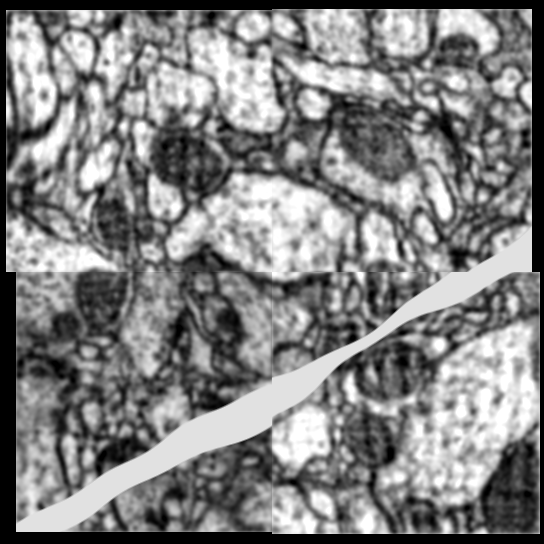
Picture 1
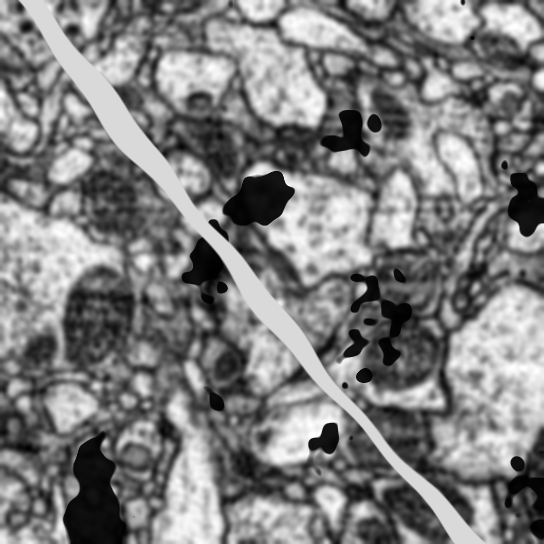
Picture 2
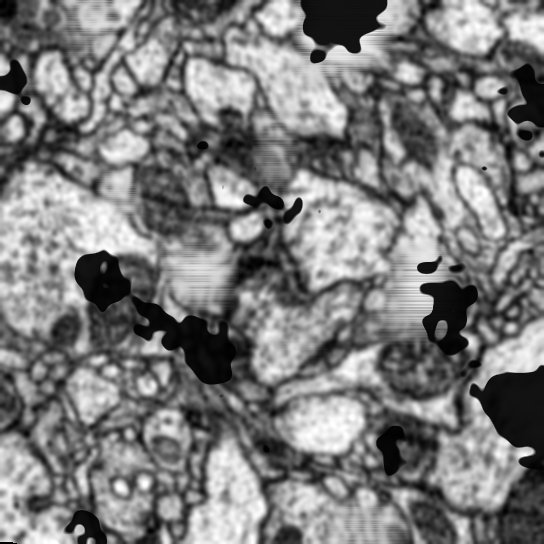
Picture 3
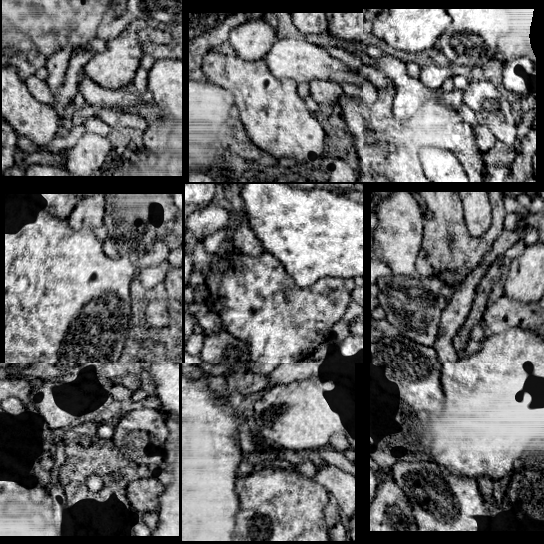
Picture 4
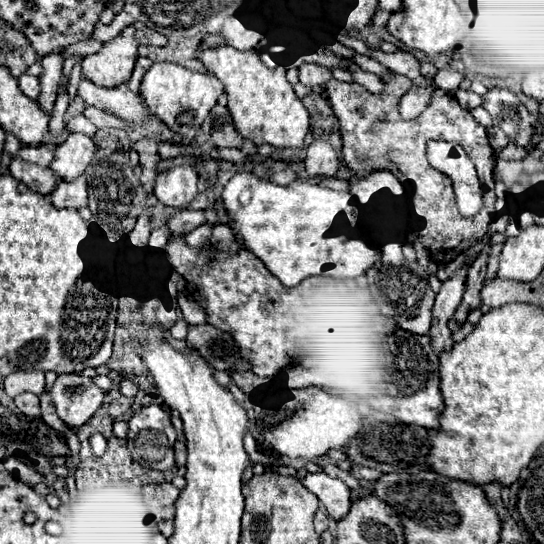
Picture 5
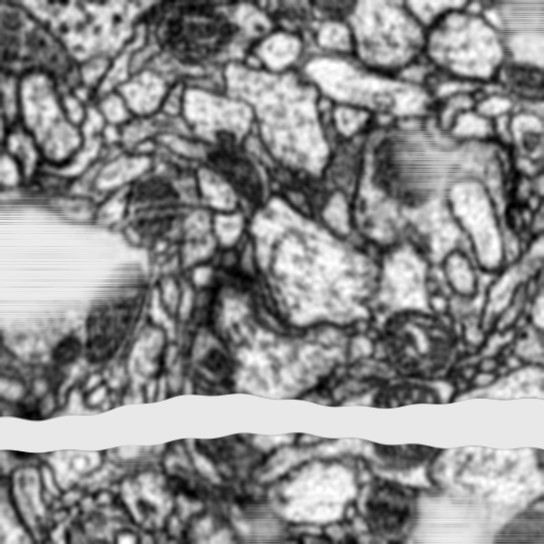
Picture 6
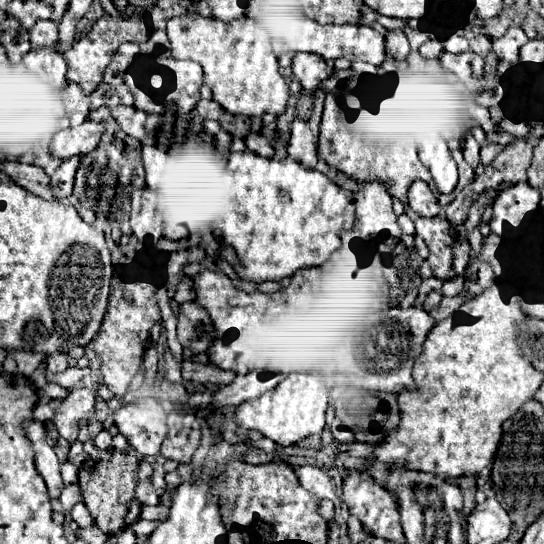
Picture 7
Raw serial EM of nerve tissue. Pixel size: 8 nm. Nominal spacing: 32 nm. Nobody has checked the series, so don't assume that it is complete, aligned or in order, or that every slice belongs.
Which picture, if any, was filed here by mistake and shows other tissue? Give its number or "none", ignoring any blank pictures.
none

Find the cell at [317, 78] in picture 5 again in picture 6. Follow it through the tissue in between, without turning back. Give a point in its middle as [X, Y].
[350, 122]

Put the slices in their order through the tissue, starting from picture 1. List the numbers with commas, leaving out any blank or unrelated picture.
1, 7, 6, 3, 2, 4, 5

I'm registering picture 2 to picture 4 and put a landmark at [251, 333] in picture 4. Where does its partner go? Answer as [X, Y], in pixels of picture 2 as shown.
[249, 345]

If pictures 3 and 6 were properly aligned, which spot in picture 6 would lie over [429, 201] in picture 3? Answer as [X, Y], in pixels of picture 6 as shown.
[412, 232]

